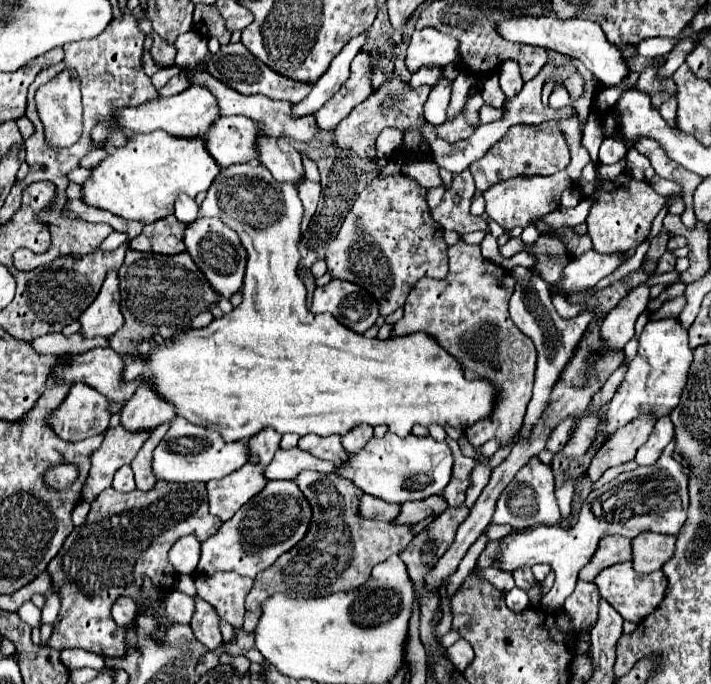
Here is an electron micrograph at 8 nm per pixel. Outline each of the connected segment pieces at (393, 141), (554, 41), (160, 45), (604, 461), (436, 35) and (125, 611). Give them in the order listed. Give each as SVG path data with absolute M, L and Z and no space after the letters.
M393 127L385 128L376 139L377 158L388 160L394 150L401 145L403 137L402 130Z
M549 14L521 16L521 18L509 18L509 20L497 22L495 32L507 42L521 42L521 44L531 44L531 46L541 46L549 52L559 52L563 56L577 58L587 66L587 70L603 86L619 86L631 72L627 68L627 62L625 62L621 50L615 48L613 44L609 44L609 40L605 38L605 32L601 30L601 26L597 22L591 22L591 20L581 20L581 18L559 20L555 16L549 16Z
M151 32L153 38L153 46L151 46L151 56L155 58L155 62L165 64L167 68L173 66L173 56L175 56L175 48L171 48L171 44L167 44L161 36L157 36L155 32Z
M639 416L633 420L633 424L627 424L627 428L619 428L593 456L591 466L587 468L587 476L597 482L607 468L633 460L635 452L647 442L653 426L655 420L649 420L649 416Z
M423 28L411 34L411 42L405 54L405 66L411 74L423 66L445 68L455 60L457 40L453 40L453 36L445 36L435 28Z
M121 598L121 600L117 600L117 604L113 604L113 620L117 622L117 626L121 626L125 630L135 626L135 620L139 614L141 614L139 604L129 598Z

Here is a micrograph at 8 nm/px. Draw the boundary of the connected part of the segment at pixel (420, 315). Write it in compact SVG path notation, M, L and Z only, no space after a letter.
M459 240L449 248L449 274L445 280L419 280L405 302L403 318L393 326L391 336L407 336L425 332L443 350L455 356L465 372L465 378L487 378L495 390L495 406L491 416L465 428L465 438L475 446L497 438L501 446L521 430L525 408L531 400L537 350L509 318L509 298L515 290L515 278L505 268L481 256L479 246L469 246Z

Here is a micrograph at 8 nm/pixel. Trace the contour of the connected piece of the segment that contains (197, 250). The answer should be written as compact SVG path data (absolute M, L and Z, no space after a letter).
M197 218L185 230L185 246L197 268L203 272L209 286L219 294L219 298L231 298L243 286L247 252L231 228L227 228L219 218Z

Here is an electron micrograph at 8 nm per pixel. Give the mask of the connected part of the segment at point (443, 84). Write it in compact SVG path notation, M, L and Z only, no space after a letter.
M439 80L431 88L431 94L423 106L423 118L429 120L429 124L433 124L433 126L445 124L449 94L451 94L451 82L449 80Z

